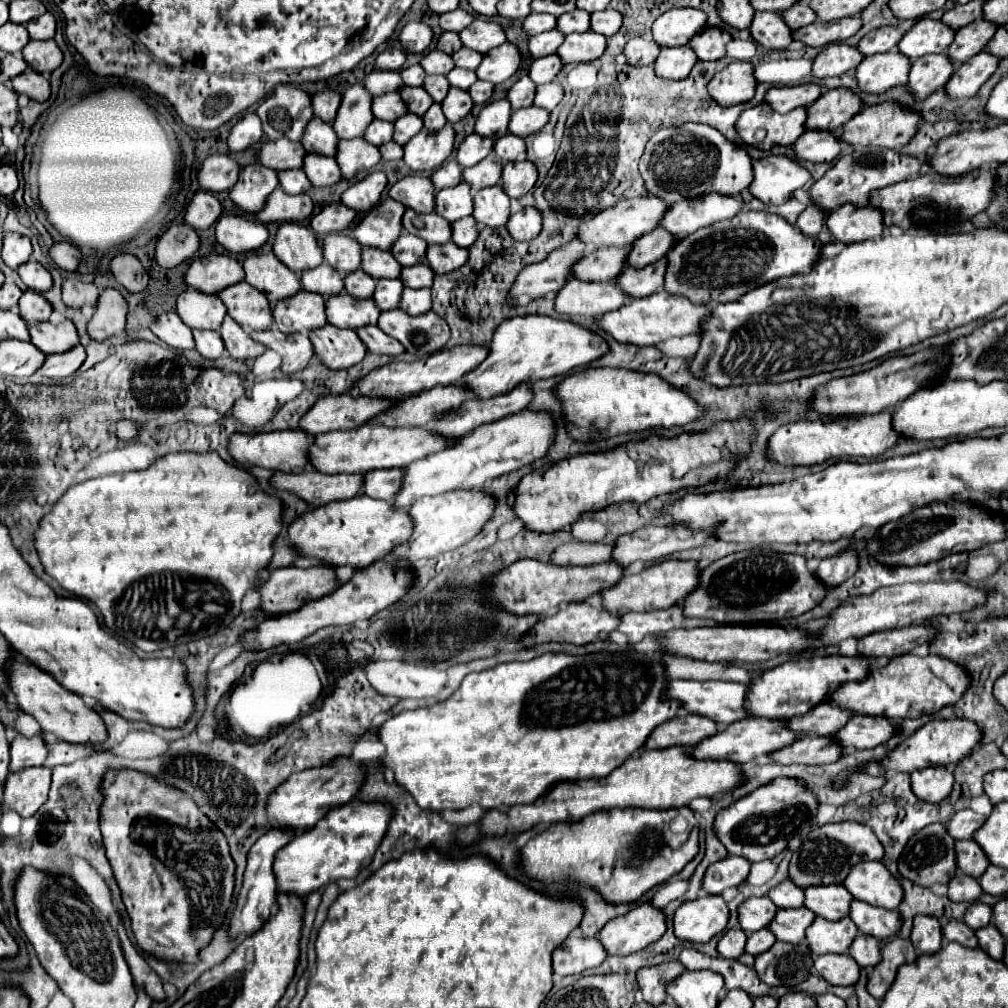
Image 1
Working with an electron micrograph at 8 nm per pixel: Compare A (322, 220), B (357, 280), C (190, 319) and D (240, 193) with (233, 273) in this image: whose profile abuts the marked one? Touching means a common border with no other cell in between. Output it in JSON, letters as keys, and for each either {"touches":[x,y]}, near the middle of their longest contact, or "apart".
{"A":"apart","B":"apart","C":{"touches":[201,292]},"D":"apart"}

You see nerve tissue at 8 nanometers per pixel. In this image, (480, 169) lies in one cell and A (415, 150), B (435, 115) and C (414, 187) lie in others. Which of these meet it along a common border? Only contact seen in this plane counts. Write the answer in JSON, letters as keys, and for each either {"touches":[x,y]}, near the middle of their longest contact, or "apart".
{"A":"apart","B":"apart","C":"apart"}

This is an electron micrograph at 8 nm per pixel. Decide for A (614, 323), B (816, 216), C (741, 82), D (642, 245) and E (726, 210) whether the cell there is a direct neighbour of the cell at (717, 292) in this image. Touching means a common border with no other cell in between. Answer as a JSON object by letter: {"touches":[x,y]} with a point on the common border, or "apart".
{"A":{"touches":[686,298]},"B":{"touches":[802,232]},"C":"apart","D":{"touches":[669,248]},"E":{"touches":[711,224]}}

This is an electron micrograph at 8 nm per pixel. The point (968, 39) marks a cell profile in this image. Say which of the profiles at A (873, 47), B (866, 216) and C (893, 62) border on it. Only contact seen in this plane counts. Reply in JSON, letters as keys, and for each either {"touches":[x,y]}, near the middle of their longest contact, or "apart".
{"A":"apart","B":"apart","C":"apart"}

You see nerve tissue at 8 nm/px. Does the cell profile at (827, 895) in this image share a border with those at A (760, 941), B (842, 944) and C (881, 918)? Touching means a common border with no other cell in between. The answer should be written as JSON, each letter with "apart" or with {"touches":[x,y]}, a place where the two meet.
{"A":"apart","B":{"touches":[831,920]},"C":{"touches":[848,907]}}

